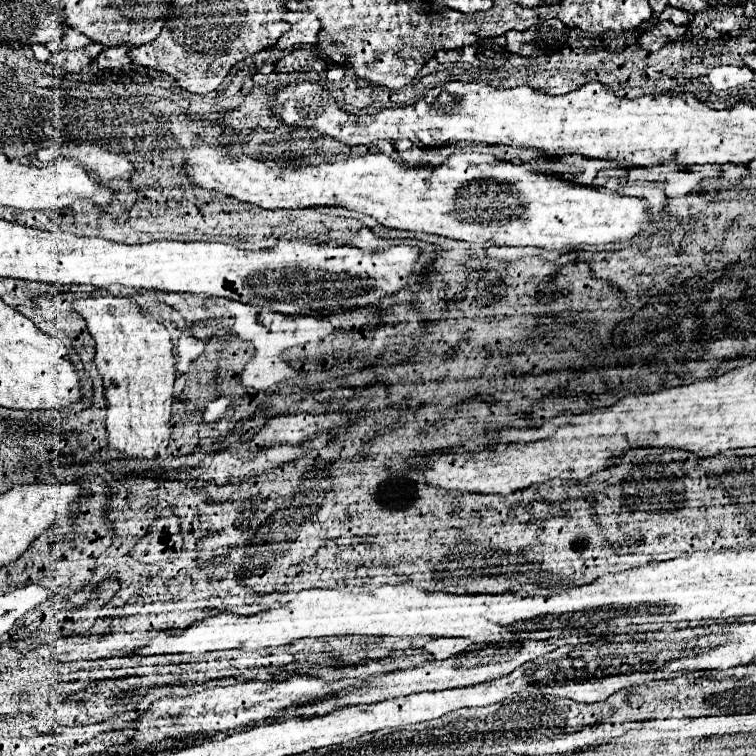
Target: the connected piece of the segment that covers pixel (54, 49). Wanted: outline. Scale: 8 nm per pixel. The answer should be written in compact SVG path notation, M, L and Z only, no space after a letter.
M67 27L67 31L57 39L57 41L53 41L53 43L49 43L47 47L51 49L51 53L59 53L59 51L73 51L73 49L81 49L81 47L87 47L91 41L87 39L87 37L83 37L83 35L79 35L77 31L73 31L73 29L69 29Z

